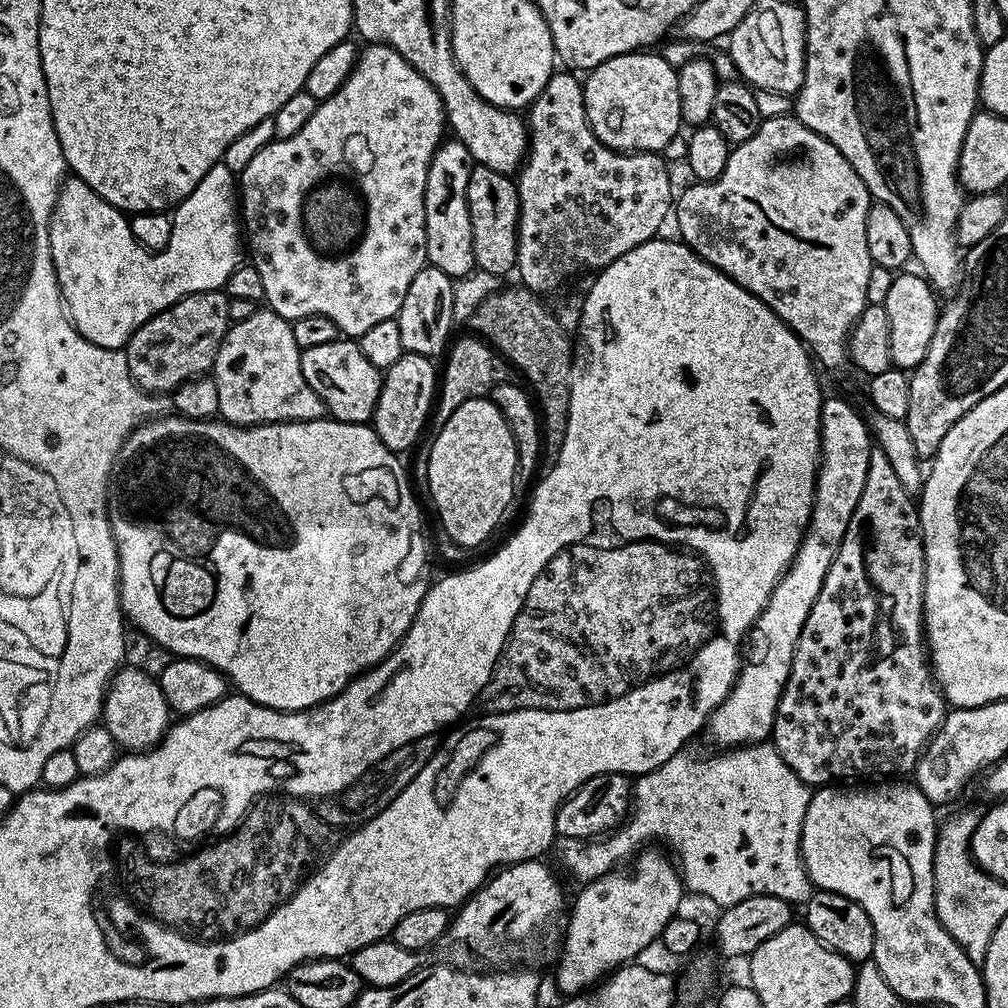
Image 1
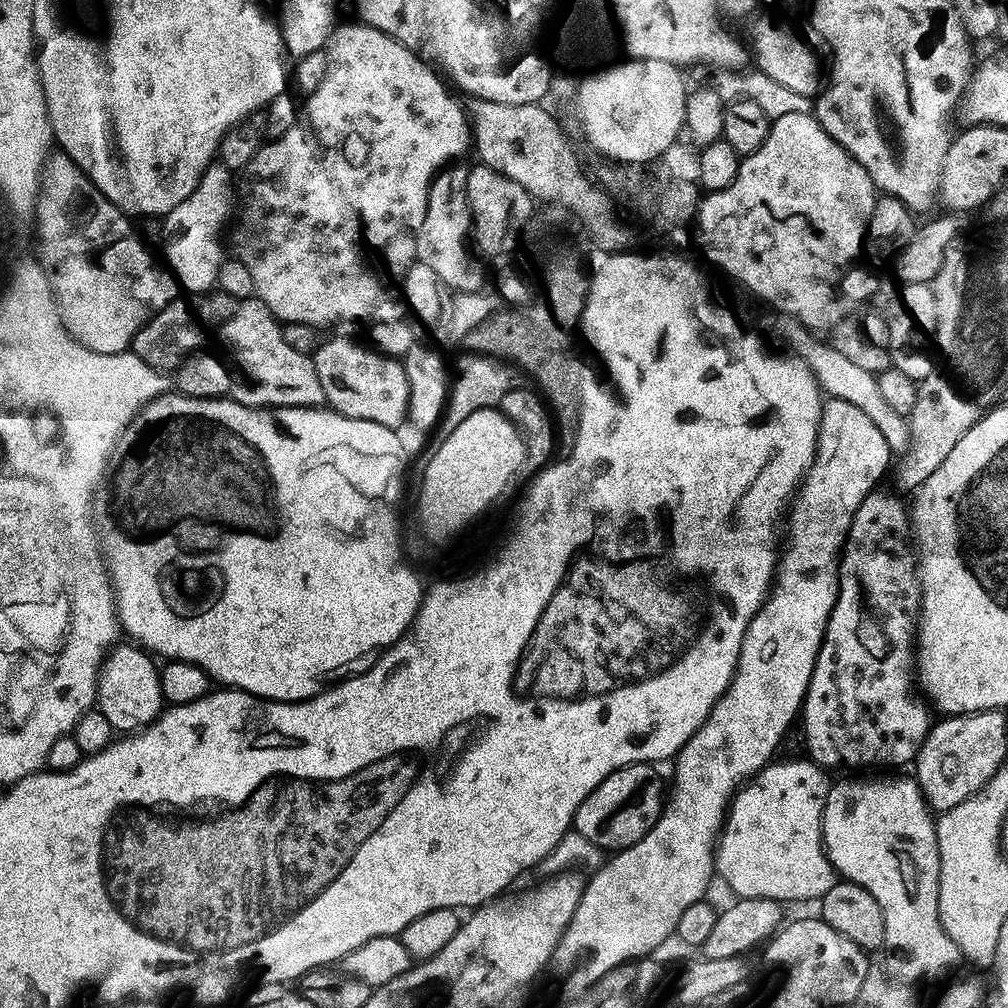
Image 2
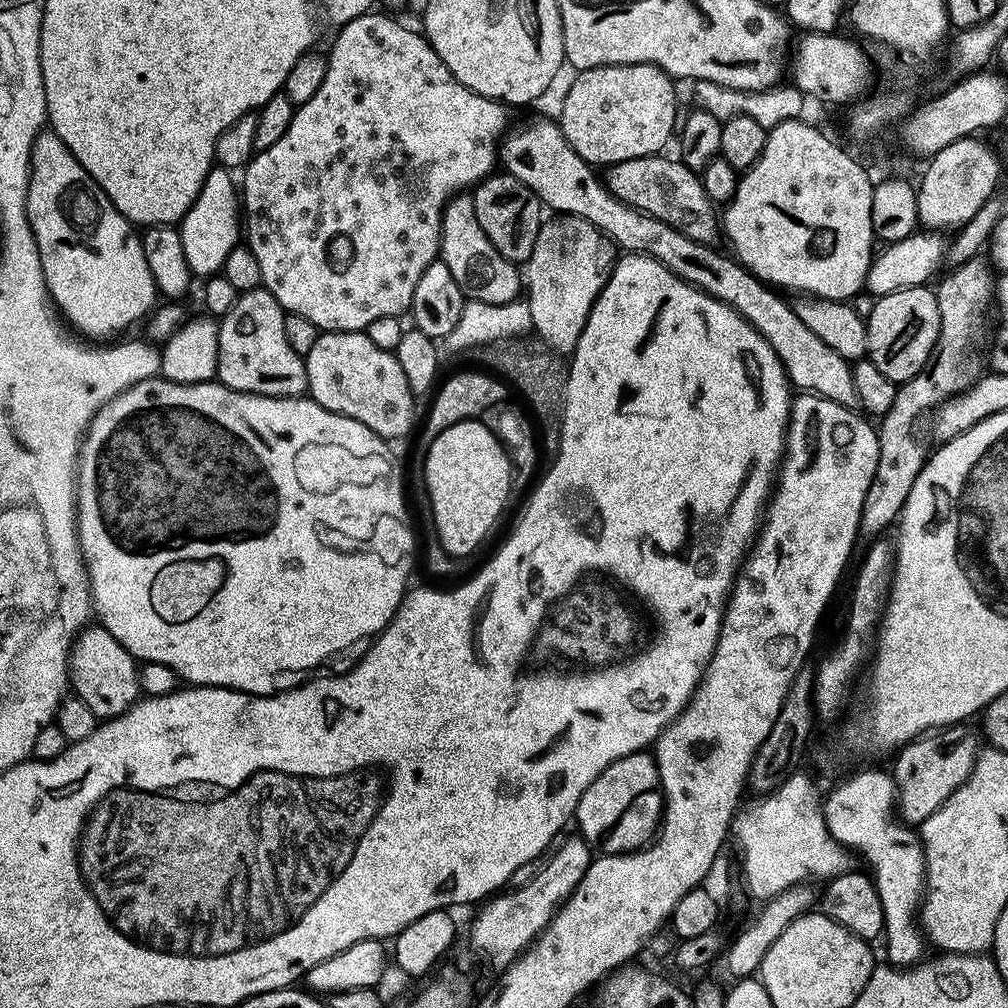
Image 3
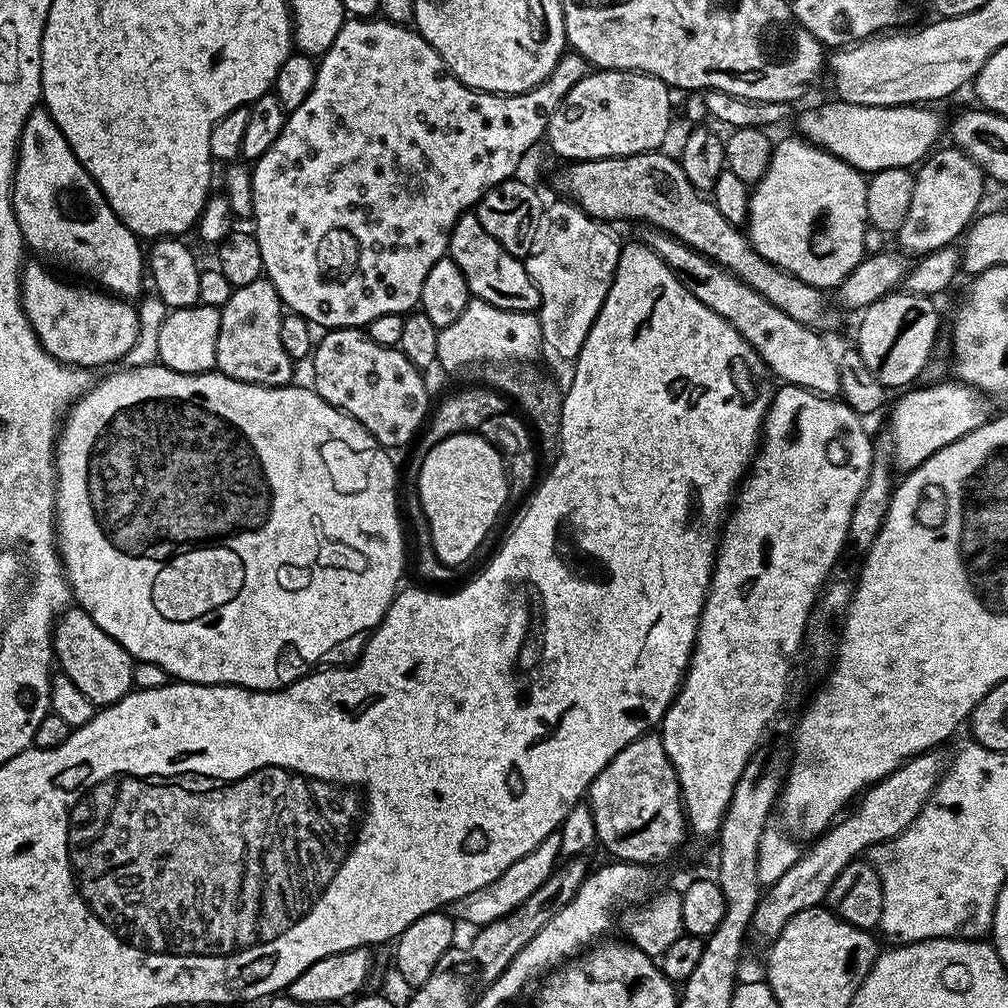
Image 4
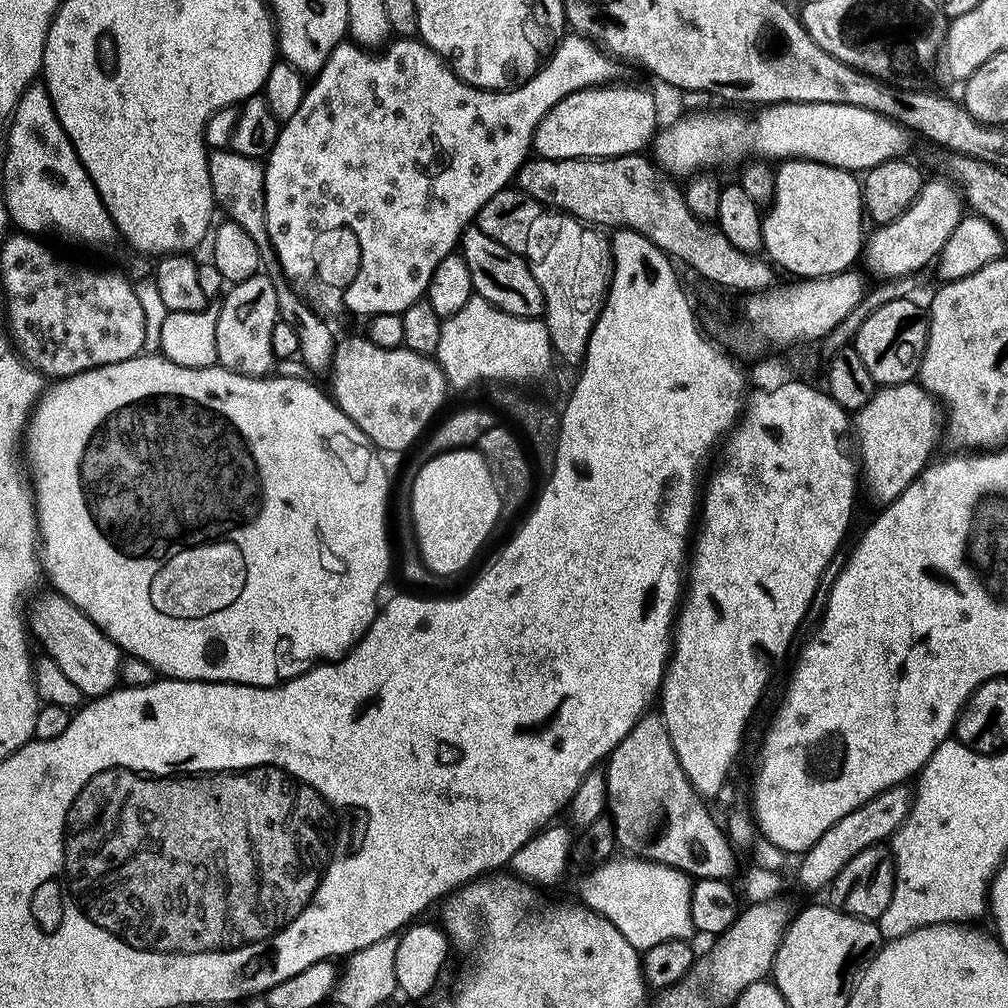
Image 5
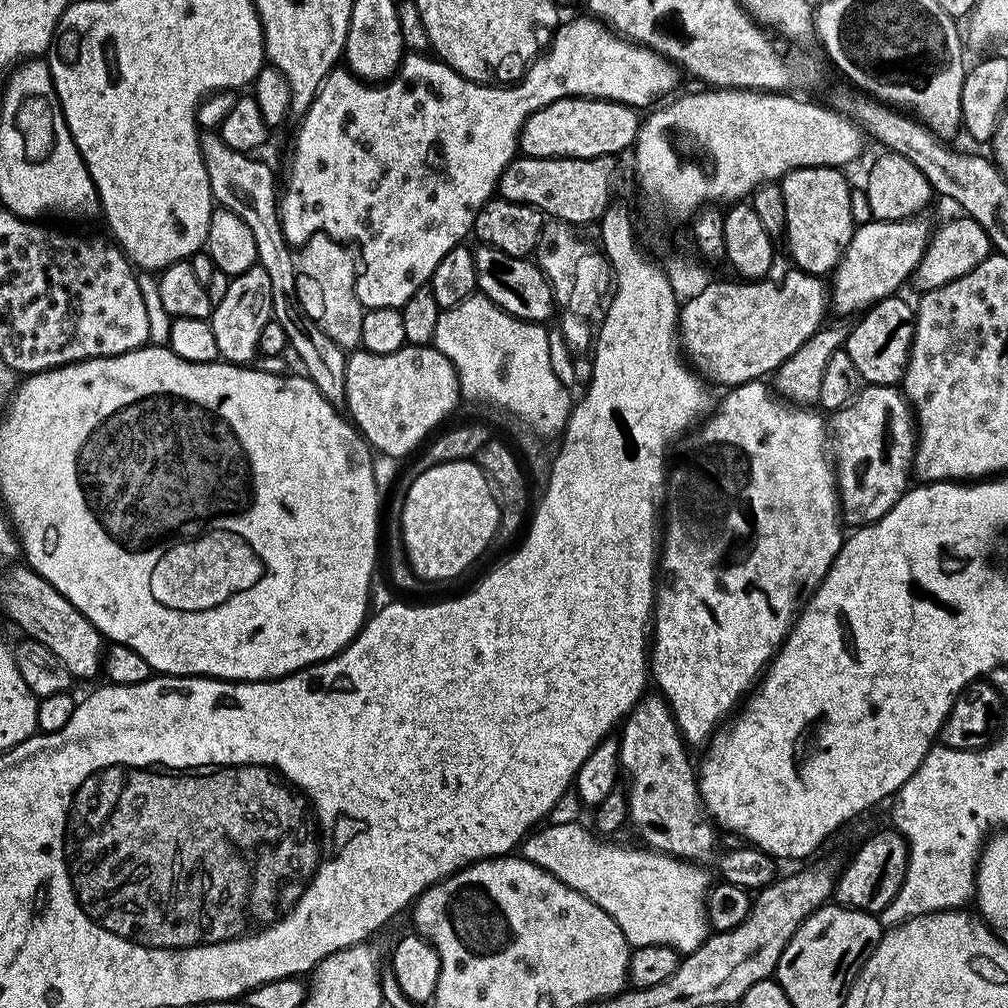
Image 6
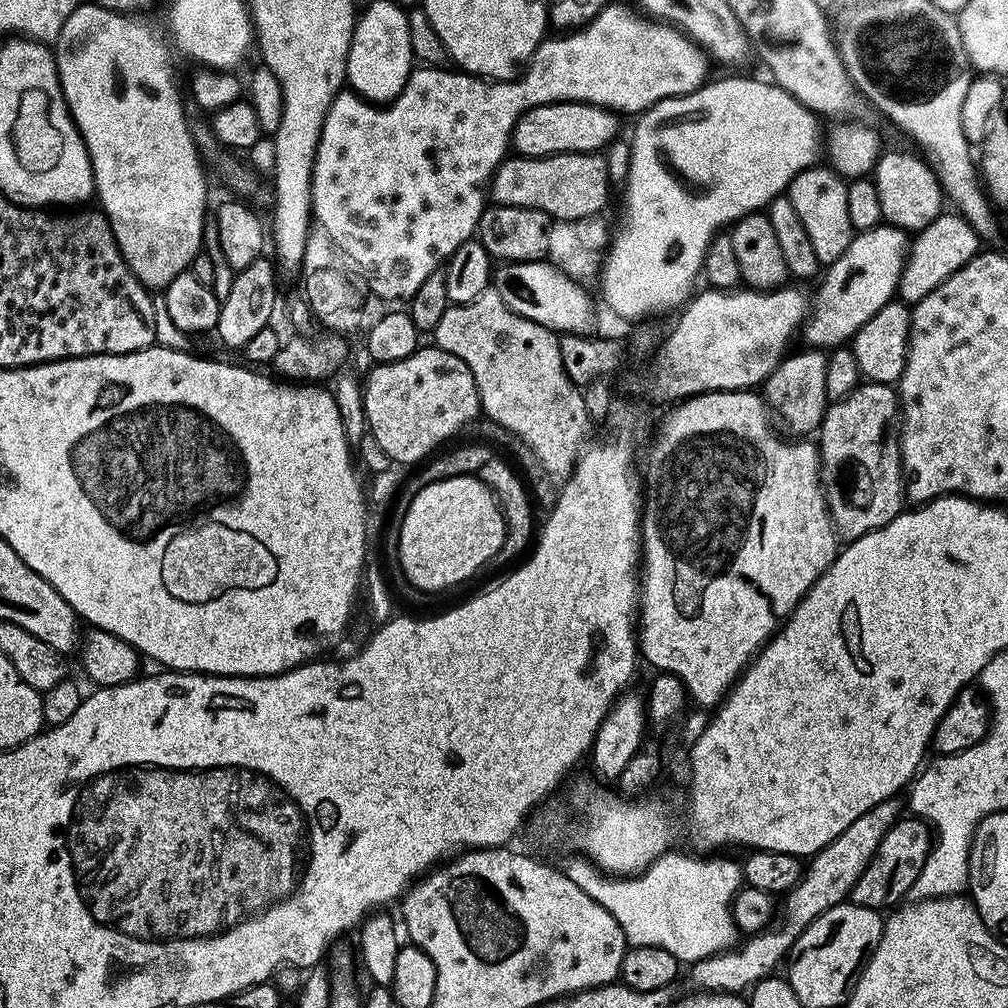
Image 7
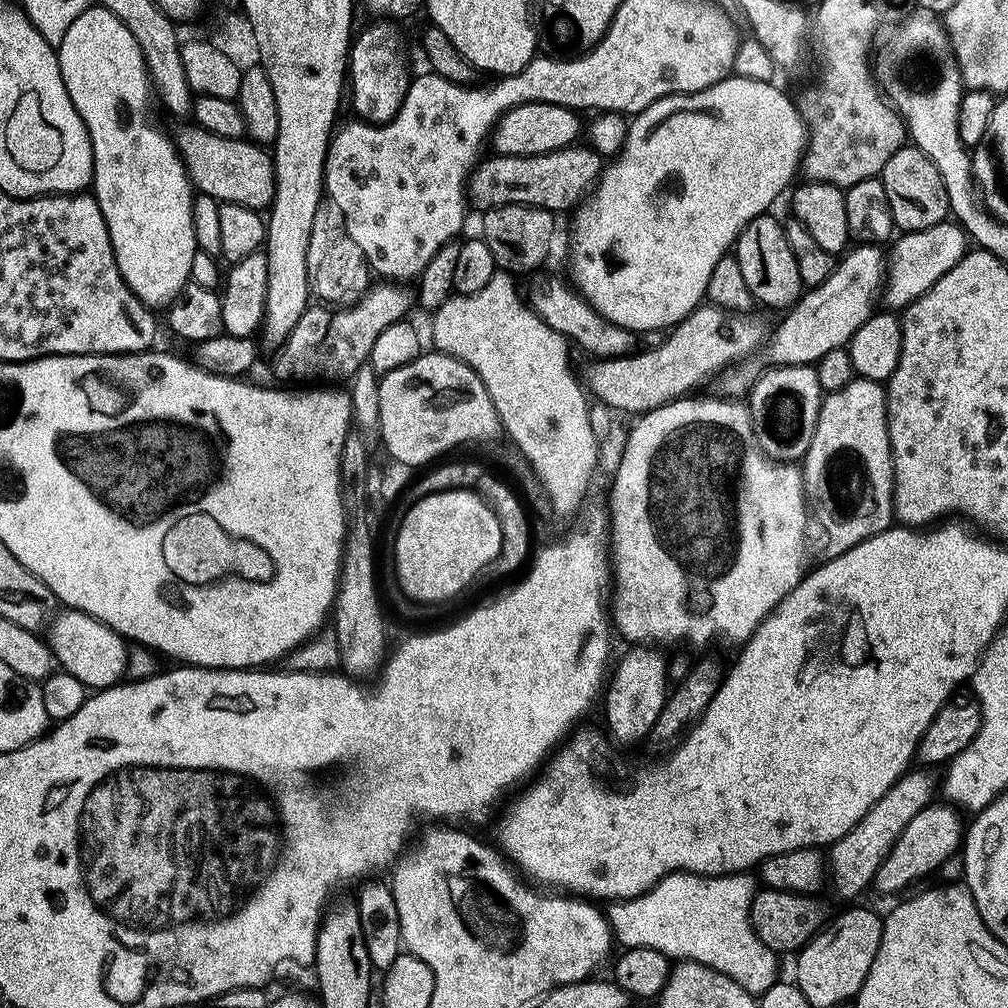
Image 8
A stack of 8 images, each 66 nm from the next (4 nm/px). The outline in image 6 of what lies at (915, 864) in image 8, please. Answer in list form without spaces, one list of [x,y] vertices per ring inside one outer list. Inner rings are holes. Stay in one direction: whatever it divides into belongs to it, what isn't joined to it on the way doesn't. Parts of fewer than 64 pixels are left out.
[[[895,830],[889,832],[876,832],[860,850],[853,856],[852,861],[844,868],[844,873],[839,873],[836,886],[834,889],[835,903],[846,908],[857,908],[863,912],[871,912],[879,914],[884,911],[886,906],[890,906],[890,902],[894,902],[894,898],[898,894],[898,890],[902,886],[902,882],[906,878],[906,870],[908,869],[908,842]]]

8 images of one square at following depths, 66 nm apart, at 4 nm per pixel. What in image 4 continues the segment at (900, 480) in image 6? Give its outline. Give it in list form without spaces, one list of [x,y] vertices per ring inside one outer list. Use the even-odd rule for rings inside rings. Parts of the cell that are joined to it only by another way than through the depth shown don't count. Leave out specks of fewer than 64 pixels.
[[[951,383],[936,384],[933,388],[913,387],[908,390],[913,392],[905,391],[900,394],[905,396],[897,398],[896,405],[888,416],[888,428],[892,431],[890,456],[895,467],[899,471],[901,468],[901,473],[913,472],[917,466],[926,462],[935,452],[942,450],[950,442],[958,442],[958,438],[988,423],[989,397],[981,394],[970,384]]]

